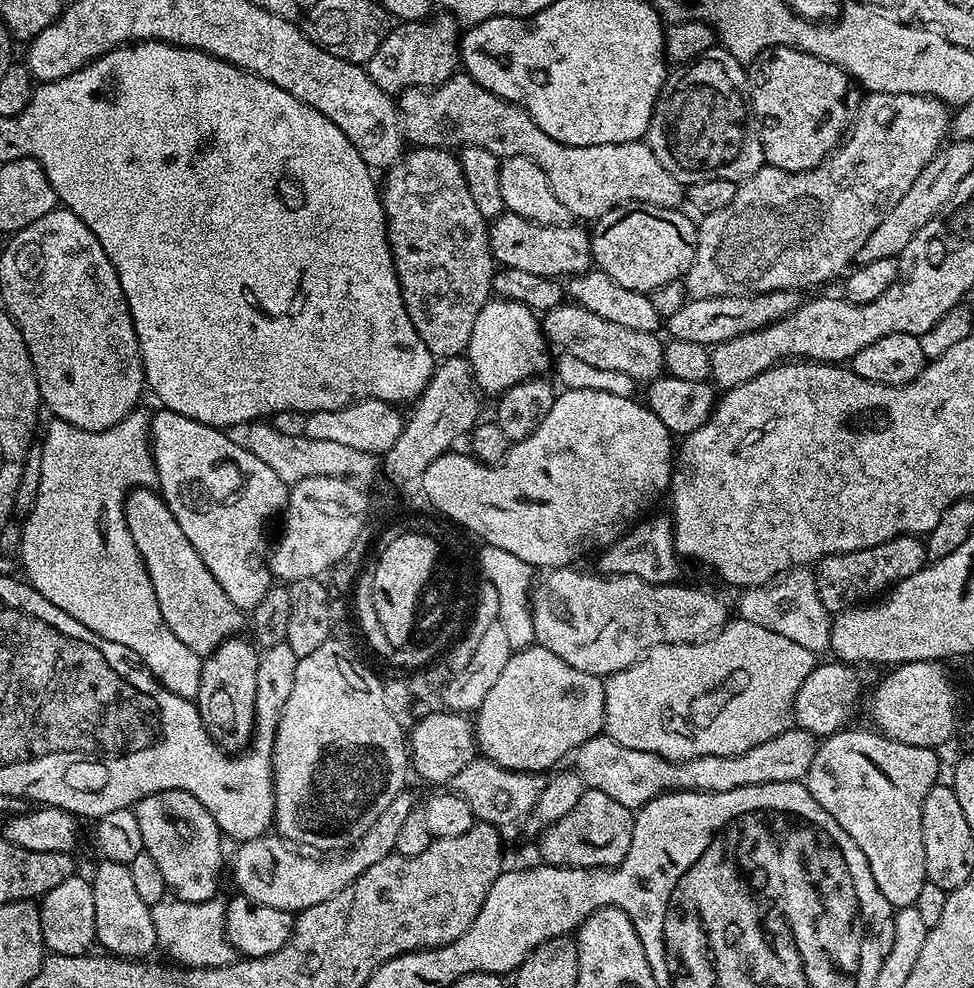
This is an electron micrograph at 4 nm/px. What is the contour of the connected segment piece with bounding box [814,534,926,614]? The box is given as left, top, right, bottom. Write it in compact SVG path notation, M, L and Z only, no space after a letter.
M910 534L899 536L866 550L824 556L814 572L816 589L828 613L839 614L887 593L906 578L910 578L910 574L919 572L925 564L925 541Z

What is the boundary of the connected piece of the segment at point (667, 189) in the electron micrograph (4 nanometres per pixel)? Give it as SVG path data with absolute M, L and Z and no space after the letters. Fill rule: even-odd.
M457 74L441 84L439 88L433 89L430 93L424 90L410 90L401 95L398 100L399 107L402 109L402 127L407 139L413 145L422 148L442 148L447 149L448 143L455 146L467 146L474 144L482 146L482 150L490 150L490 154L501 158L506 156L525 156L534 161L546 174L546 182L550 182L550 190L554 190L554 198L570 210L574 218L580 216L587 222L594 222L602 214L606 214L614 206L628 204L632 200L646 202L654 206L663 208L681 207L686 200L686 188L681 184L662 162L650 150L647 142L631 140L621 144L599 144L598 146L570 146L550 138L534 118L524 108L516 104L509 104L508 101L499 96L487 92L485 88L477 84L471 76L467 74Z

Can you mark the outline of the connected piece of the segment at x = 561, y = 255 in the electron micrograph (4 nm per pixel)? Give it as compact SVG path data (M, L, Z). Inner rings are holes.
M505 210L487 225L486 231L492 259L497 265L535 276L556 278L559 277L559 272L568 274L573 270L584 270L593 263L589 233L576 227L546 228Z

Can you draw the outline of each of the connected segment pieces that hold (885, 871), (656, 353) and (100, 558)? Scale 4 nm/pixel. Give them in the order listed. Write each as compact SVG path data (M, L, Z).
M841 730L819 741L814 762L806 777L808 793L854 838L858 850L866 854L870 874L882 890L882 898L892 904L893 909L911 908L916 903L922 886L926 883L926 850L922 846L922 802L926 794L938 783L940 760L931 748L914 746L892 739L879 731L848 732Z
M575 302L551 305L543 316L542 331L545 337L551 343L553 340L557 349L574 354L574 358L582 358L582 362L587 362L589 366L621 372L636 382L651 382L664 372L664 344L659 340L659 335L630 330L626 326L618 326L618 322L606 322L606 318L598 318L596 312L581 308Z
M52 418L49 421L48 433L42 437L42 474L38 485L37 498L27 513L27 516L29 515L28 521L25 522L24 529L20 532L20 560L24 563L25 574L28 575L28 578L26 578L27 583L37 592L41 592L50 602L54 602L54 606L58 606L58 610L66 610L66 614L70 614L70 618L74 618L78 622L82 622L82 626L94 630L94 634L134 650L134 654L140 656L141 660L144 661L144 665L151 670L153 676L164 687L169 688L170 691L182 698L195 701L198 694L198 686L200 685L202 658L198 654L194 654L194 650L190 650L190 646L186 646L186 642L178 642L178 638L174 638L170 626L166 626L166 622L162 618L162 610L158 610L158 598L154 594L154 586L148 577L144 559L141 558L134 546L134 540L128 532L124 518L126 491L135 486L152 486L156 484L156 464L152 461L152 449L149 437L146 435L145 425L143 428L142 425L134 424L134 421L128 420L122 425L117 425L116 428L108 433L84 433L80 429L65 423L64 420Z

